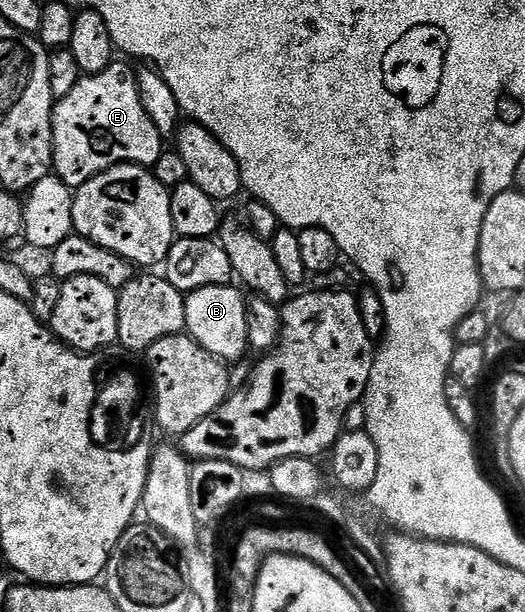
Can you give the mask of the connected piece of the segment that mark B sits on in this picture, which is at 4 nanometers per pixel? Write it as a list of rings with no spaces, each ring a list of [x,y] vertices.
[[[214,285],[206,289],[187,292],[186,331],[202,349],[206,349],[215,359],[224,360],[225,364],[235,364],[249,354],[248,334],[246,333],[246,313],[248,305],[246,295],[239,286]]]

